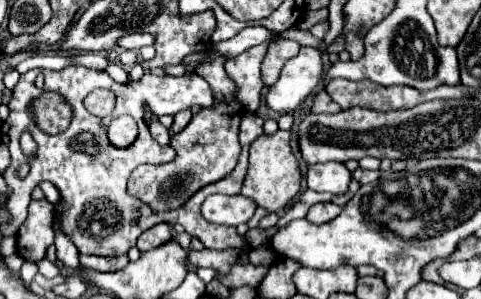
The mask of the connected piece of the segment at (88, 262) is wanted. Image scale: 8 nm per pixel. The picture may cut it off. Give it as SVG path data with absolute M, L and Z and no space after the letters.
M80 256L80 266L92 268L96 272L116 272L128 264L128 256L100 258L100 256Z

